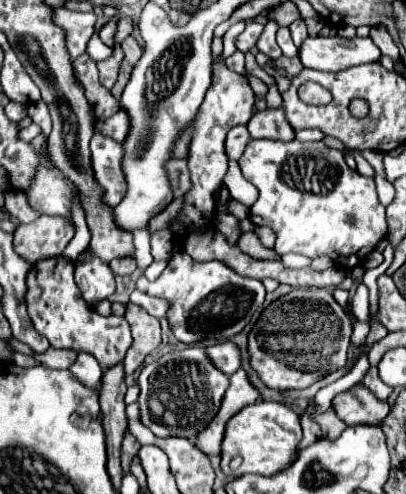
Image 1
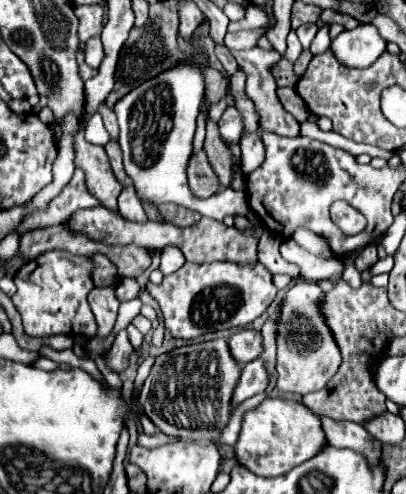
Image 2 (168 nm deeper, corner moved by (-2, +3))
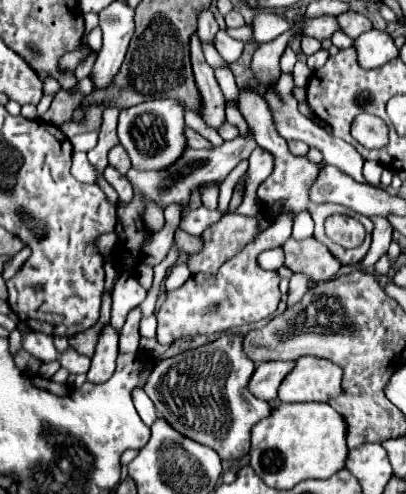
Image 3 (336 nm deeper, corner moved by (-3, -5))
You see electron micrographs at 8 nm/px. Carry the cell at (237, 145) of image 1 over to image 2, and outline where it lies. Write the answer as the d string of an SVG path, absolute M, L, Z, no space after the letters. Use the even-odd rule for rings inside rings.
M243 132L241 140L239 140L239 148L241 148L241 162L243 162L245 174L249 174L261 166L265 150L263 150L263 142L257 132Z

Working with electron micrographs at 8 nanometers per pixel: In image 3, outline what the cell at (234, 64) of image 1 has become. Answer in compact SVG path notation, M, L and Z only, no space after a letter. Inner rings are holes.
M208 8L208 10L202 10L202 12L198 14L198 36L200 36L204 42L212 44L212 38L214 38L214 34L216 34L218 30L220 30L220 28L218 28L218 22L216 22L212 10L210 10L210 8Z

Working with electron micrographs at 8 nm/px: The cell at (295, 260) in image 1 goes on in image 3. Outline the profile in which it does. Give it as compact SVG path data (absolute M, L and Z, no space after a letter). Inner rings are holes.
M274 248L274 250L266 250L262 252L262 256L258 256L258 266L262 266L264 270L278 270L282 266L282 250Z

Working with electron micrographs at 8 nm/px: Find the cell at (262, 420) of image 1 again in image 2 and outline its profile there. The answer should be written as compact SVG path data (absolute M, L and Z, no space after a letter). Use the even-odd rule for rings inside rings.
M265 398L257 408L243 414L243 426L235 444L235 458L257 476L281 476L293 466L315 456L327 444L319 418L301 402Z

